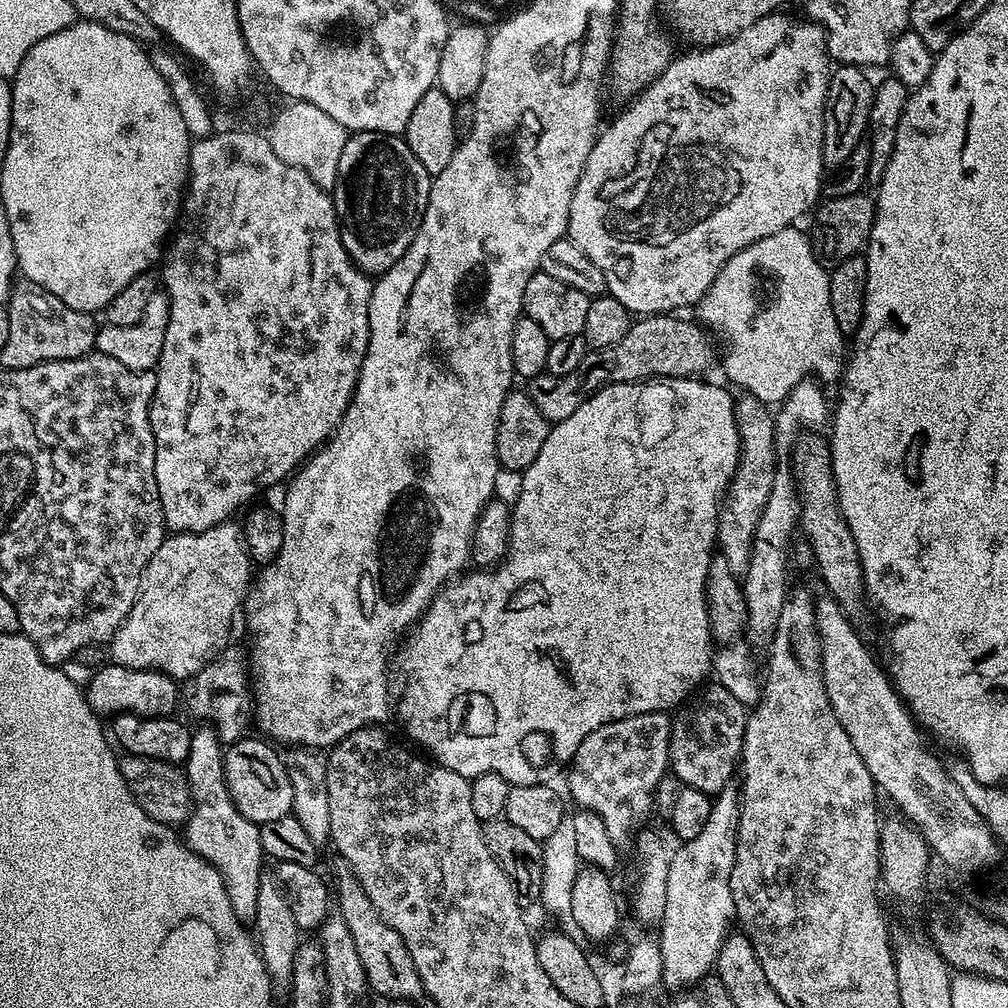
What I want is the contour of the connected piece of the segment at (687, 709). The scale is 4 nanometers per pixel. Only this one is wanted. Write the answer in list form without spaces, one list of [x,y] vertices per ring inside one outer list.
[[[718,682],[703,688],[672,716],[668,759],[671,775],[676,775],[683,787],[718,794],[733,783],[738,772],[740,751],[744,745],[746,706]]]

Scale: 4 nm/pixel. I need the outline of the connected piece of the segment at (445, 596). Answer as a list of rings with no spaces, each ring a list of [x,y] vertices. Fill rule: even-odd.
[[[661,376],[636,380],[633,384],[608,384],[586,398],[570,418],[557,420],[549,427],[538,458],[523,471],[522,494],[510,508],[512,525],[507,556],[494,570],[468,570],[445,584],[399,645],[400,672],[404,675],[404,689],[398,692],[400,720],[409,738],[421,744],[435,763],[469,778],[493,772],[502,774],[513,786],[546,784],[555,781],[556,768],[548,764],[552,756],[558,763],[567,765],[578,746],[598,726],[627,716],[675,709],[693,695],[707,672],[709,675],[714,664],[714,637],[704,591],[710,562],[718,548],[716,517],[720,515],[722,497],[732,483],[739,462],[732,462],[734,444],[728,444],[728,416],[736,414],[733,393],[702,381],[687,376]]]

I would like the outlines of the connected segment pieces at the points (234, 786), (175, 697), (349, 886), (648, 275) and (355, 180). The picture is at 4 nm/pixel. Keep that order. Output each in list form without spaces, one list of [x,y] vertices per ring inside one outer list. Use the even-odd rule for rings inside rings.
[[[245,738],[224,748],[224,777],[238,814],[262,825],[292,815],[294,786],[290,786],[290,774],[281,753],[276,753],[277,749],[267,739],[259,739]]]
[[[105,663],[105,668],[97,667],[86,684],[88,704],[97,716],[111,718],[121,712],[132,712],[135,716],[172,716],[177,704],[181,703],[182,692],[177,681],[165,672],[134,670],[121,664]]]
[[[339,858],[333,860],[332,872],[337,876],[336,884],[334,880],[334,898],[335,901],[337,898],[340,906],[338,914],[343,917],[346,926],[350,926],[350,938],[354,938],[354,950],[358,950],[358,958],[362,958],[362,970],[366,970],[369,989],[373,993],[377,992],[378,995],[385,996],[388,1000],[425,999],[424,983],[402,942],[402,938],[398,938],[398,930],[390,930],[390,926],[386,926],[386,922],[382,922],[378,910],[374,910],[374,902],[370,902],[366,890],[362,890],[362,882],[358,882],[351,866]]]
[[[780,14],[762,17],[722,44],[709,44],[688,51],[692,52],[685,56],[677,55],[666,66],[664,73],[631,101],[625,107],[628,109],[609,128],[607,125],[597,135],[596,145],[590,150],[570,202],[567,239],[574,241],[578,250],[582,250],[582,254],[586,254],[586,258],[590,258],[598,270],[602,270],[607,295],[618,298],[618,302],[622,302],[622,306],[626,306],[633,314],[672,314],[680,310],[676,308],[699,305],[706,290],[710,290],[714,278],[718,278],[724,263],[734,258],[738,250],[795,225],[796,219],[807,208],[812,210],[817,207],[822,196],[822,181],[826,173],[822,158],[822,130],[830,70],[786,68],[786,60],[780,60]]]
[[[390,132],[349,135],[346,146],[342,146],[342,158],[338,158],[338,178],[330,195],[340,222],[342,246],[361,272],[379,277],[406,254],[424,217],[431,189],[432,177],[426,166],[414,158],[414,150],[410,150],[403,135]]]

